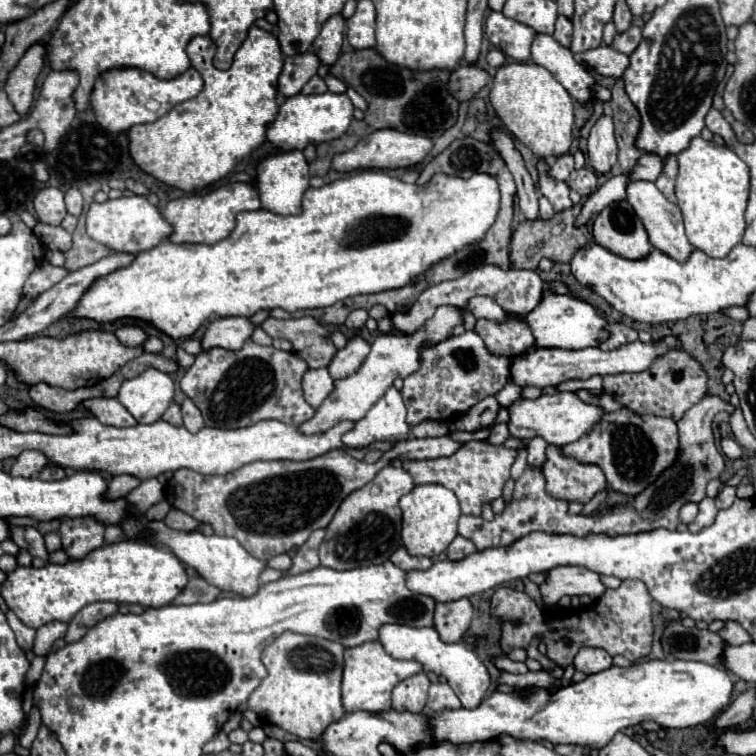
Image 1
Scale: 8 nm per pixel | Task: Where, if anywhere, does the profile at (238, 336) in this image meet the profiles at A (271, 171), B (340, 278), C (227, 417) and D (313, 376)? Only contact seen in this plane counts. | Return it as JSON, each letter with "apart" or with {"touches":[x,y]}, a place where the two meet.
{"A":"apart","B":{"touches":[225,316]},"C":{"touches":[226,348]},"D":"apart"}

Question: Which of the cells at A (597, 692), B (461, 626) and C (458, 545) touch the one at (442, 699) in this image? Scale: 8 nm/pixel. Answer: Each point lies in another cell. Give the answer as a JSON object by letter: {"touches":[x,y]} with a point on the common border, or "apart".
{"A":{"touches":[444,710]},"B":"apart","C":"apart"}

